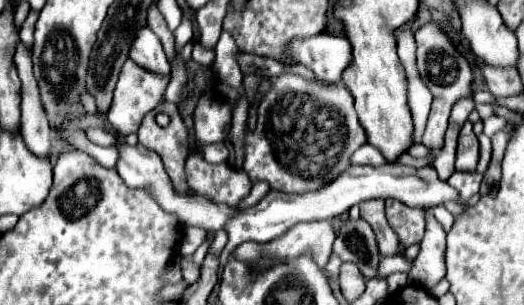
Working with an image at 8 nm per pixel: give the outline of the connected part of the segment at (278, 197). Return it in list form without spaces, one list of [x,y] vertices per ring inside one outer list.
[[[142,144],[120,146],[116,172],[122,176],[126,186],[148,190],[148,194],[152,194],[152,198],[162,206],[162,210],[174,214],[180,224],[198,226],[208,232],[226,230],[228,242],[219,257],[220,265],[223,267],[228,263],[235,248],[242,242],[258,242],[258,244],[270,242],[282,236],[284,232],[288,232],[298,222],[332,220],[348,212],[350,206],[364,202],[364,200],[394,198],[412,208],[434,208],[434,206],[448,204],[448,202],[464,206],[462,200],[458,198],[458,192],[452,186],[448,186],[444,180],[440,180],[438,174],[434,174],[432,166],[426,166],[426,168],[412,168],[412,166],[402,166],[402,164],[384,164],[378,168],[376,166],[350,166],[338,178],[334,178],[334,182],[328,182],[326,186],[322,186],[322,190],[310,190],[306,194],[286,194],[286,192],[270,190],[256,206],[250,206],[244,210],[230,208],[226,204],[216,204],[210,198],[194,190],[178,192],[172,186],[164,170],[162,158],[154,150],[144,148]]]

